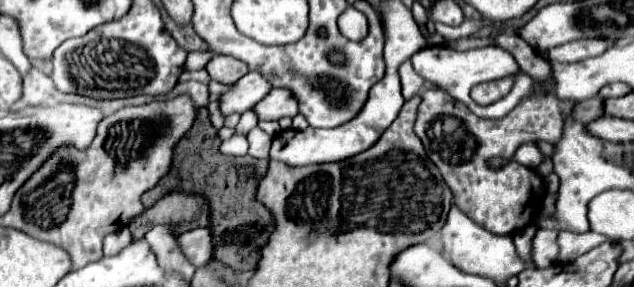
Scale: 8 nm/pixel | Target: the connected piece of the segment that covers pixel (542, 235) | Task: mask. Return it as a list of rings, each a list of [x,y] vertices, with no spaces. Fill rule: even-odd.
[[[539,228],[533,238],[532,259],[537,268],[547,268],[558,260],[559,246],[557,243],[558,231]]]

